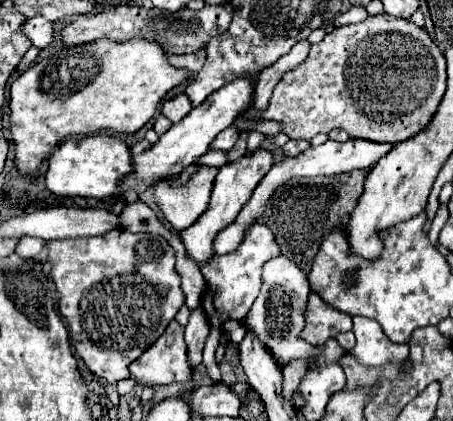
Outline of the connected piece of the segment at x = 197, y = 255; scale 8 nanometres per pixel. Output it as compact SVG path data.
M256 148L250 156L242 156L240 160L232 162L232 164L224 164L214 180L214 192L212 192L212 202L210 208L186 230L180 232L180 238L186 246L186 252L190 258L194 258L198 264L208 262L212 256L212 240L214 236L226 228L226 224L234 222L234 218L238 216L238 212L242 210L242 206L250 200L254 188L260 184L260 180L268 174L268 170L274 164L274 156L272 152L264 150L264 148Z

